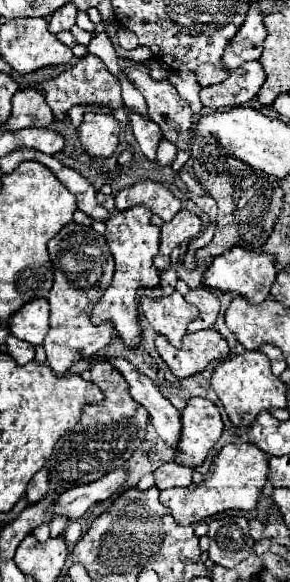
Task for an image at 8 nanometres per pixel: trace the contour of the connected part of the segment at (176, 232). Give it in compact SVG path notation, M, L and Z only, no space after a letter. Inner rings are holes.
M181 209L181 211L173 217L173 221L169 221L169 223L165 223L161 217L153 215L153 217L151 217L151 223L161 229L159 253L157 253L155 259L153 259L153 263L155 263L155 267L157 267L159 271L169 269L169 265L171 265L169 255L171 255L171 251L173 251L175 247L179 247L185 239L199 237L201 231L203 231L201 219L199 219L195 213L187 211L187 209Z

